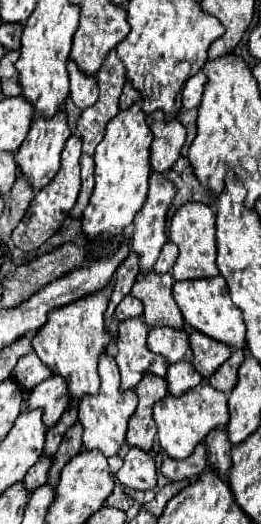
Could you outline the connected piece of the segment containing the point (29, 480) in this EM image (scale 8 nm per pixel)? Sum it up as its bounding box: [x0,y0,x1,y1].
[24,457,52,495]

